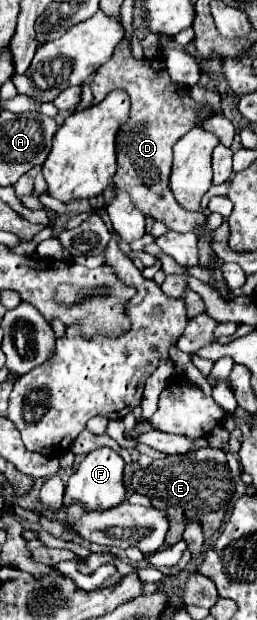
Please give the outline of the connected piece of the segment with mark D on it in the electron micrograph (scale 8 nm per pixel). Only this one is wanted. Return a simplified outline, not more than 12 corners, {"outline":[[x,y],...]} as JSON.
{"outline":[[126,39],[92,81],[132,99],[112,177],[146,217],[192,231],[202,215],[170,193],[172,147],[200,107],[164,57],[136,61]]}

